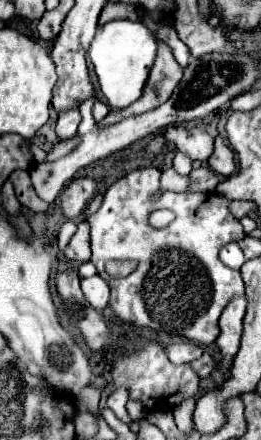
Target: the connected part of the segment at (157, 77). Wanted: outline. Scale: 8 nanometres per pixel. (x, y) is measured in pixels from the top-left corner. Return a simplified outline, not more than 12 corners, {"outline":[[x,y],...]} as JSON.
{"outline":[[159,41],[145,95],[110,111],[98,125],[159,107],[171,97],[183,69]]}

